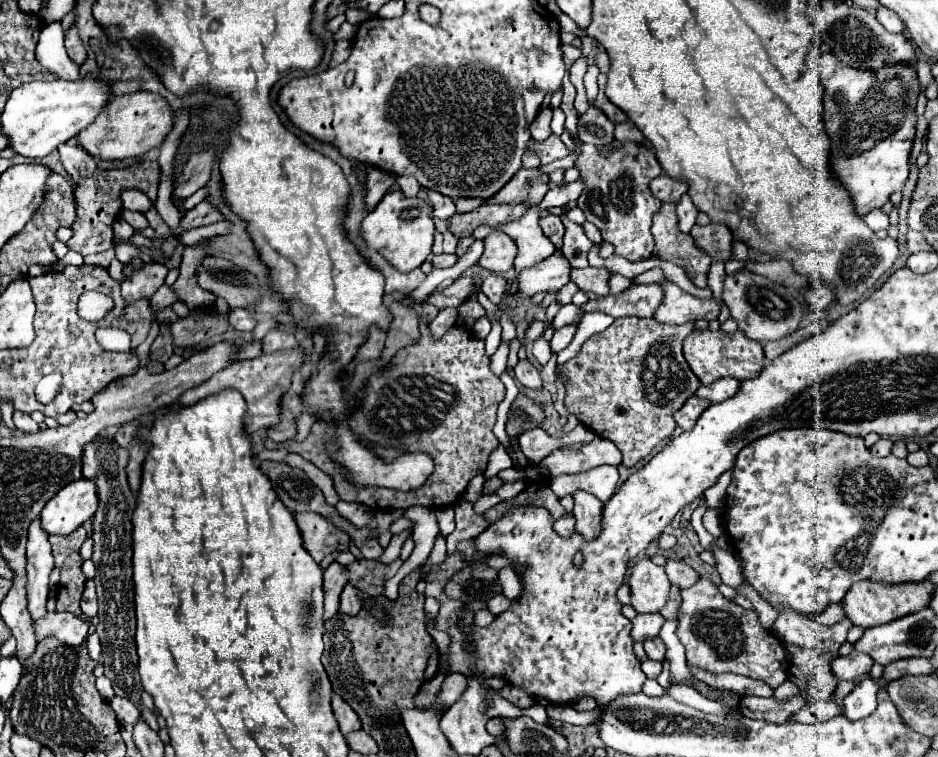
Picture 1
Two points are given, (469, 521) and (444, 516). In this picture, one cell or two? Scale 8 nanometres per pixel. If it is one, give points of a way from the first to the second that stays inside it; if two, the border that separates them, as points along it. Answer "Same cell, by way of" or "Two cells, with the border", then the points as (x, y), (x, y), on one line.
Two cells, with the border (446, 537), (449, 534), (451, 534), (451, 532), (453, 532), (453, 530), (455, 530), (456, 528), (453, 506)

